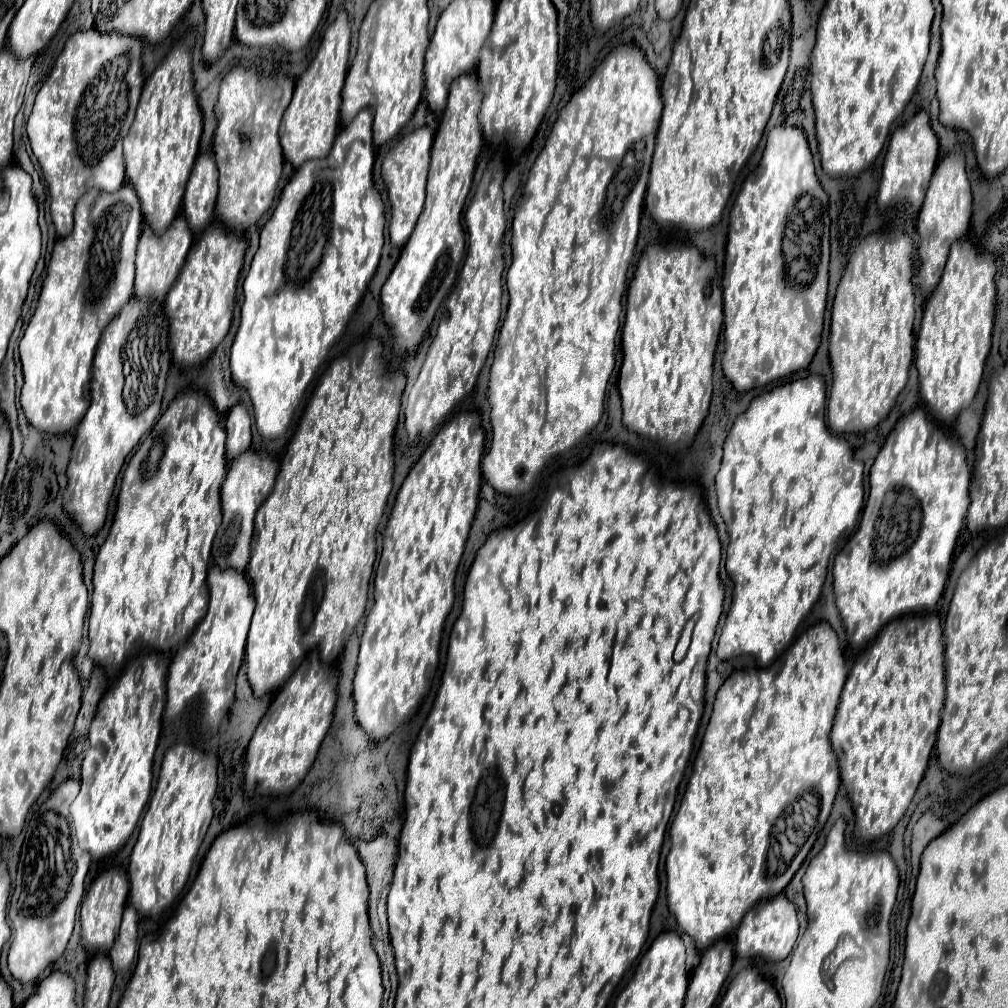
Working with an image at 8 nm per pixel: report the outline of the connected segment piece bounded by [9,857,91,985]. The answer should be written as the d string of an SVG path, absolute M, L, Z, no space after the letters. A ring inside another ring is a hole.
M79 857L79 861L75 861L75 873L71 875L71 885L67 887L67 897L63 897L63 901L59 901L59 905L55 905L55 909L51 909L51 913L47 913L47 917L23 917L23 913L9 913L9 921L11 921L11 929L13 929L13 941L9 947L9 971L23 985L35 983L39 979L39 975L55 959L59 959L63 955L63 951L69 943L69 937L73 933L75 913L77 913L83 893L85 893L85 875L87 875L89 863L91 863L91 857Z

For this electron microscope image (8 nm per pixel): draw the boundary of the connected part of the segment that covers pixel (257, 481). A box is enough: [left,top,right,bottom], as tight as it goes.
[213,451,279,573]

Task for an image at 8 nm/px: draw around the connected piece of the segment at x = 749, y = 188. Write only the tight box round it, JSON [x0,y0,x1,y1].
[723,125,829,393]

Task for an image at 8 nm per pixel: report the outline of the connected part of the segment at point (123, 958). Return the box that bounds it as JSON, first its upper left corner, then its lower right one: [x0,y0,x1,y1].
[109,905,137,971]

